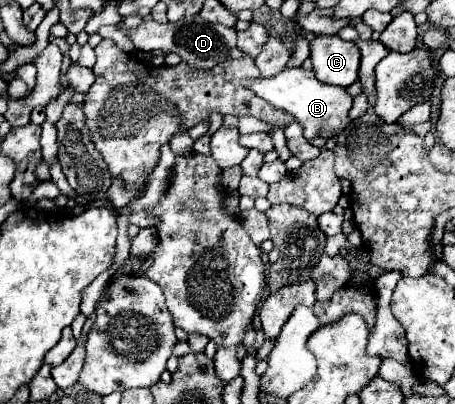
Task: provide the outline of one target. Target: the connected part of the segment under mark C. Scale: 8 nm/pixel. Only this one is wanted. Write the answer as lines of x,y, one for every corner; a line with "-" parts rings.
315,37
311,41
311,59
315,77
327,85
349,87
357,81
359,49
351,41
333,37

